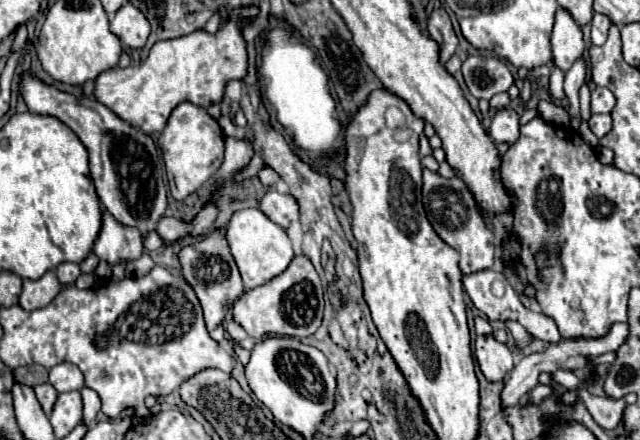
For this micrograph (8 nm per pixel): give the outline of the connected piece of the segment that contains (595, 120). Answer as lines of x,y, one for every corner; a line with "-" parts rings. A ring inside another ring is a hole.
593,114
591,120
589,120
589,126
591,126
591,130
593,130
593,134
597,138
603,138
611,130
611,126
613,126
611,114

